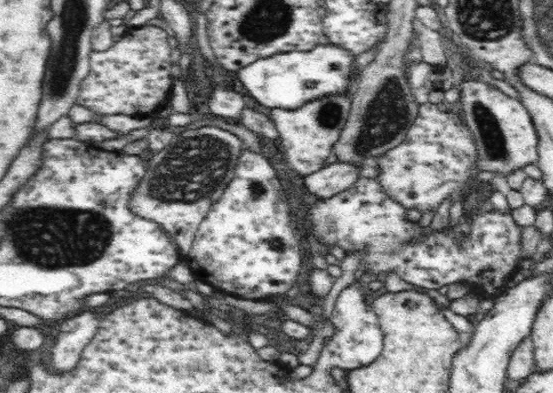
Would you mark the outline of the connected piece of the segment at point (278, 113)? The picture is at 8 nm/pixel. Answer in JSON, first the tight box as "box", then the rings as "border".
{"box":[269,96,350,176],"border":[[[328,96],[322,100],[312,101],[310,106],[302,106],[302,110],[272,109],[269,117],[280,132],[282,152],[290,168],[304,176],[312,174],[324,167],[326,158],[333,154],[333,147],[341,136],[342,128],[350,114],[350,98],[346,96]]]}

